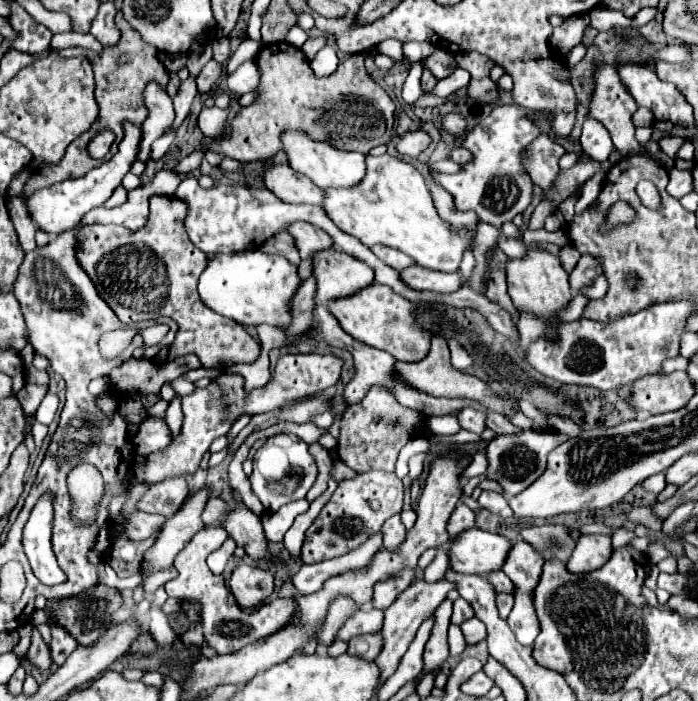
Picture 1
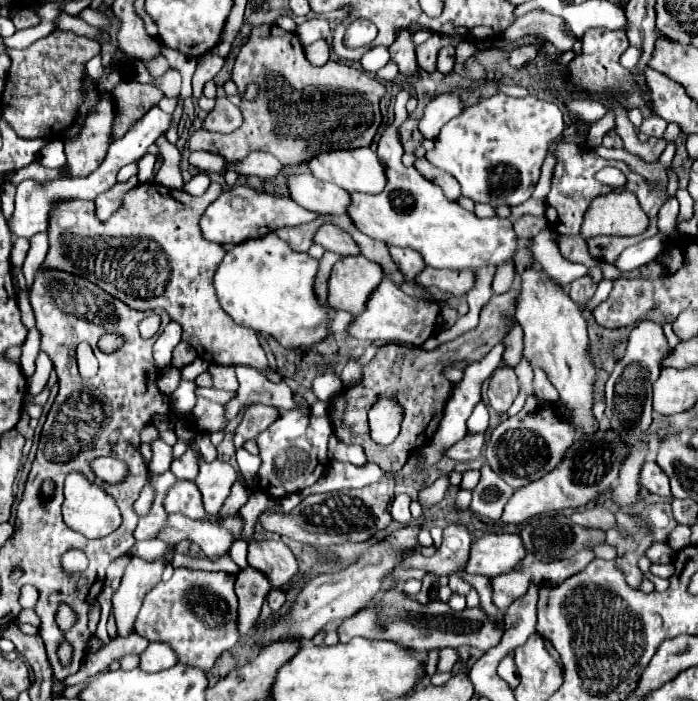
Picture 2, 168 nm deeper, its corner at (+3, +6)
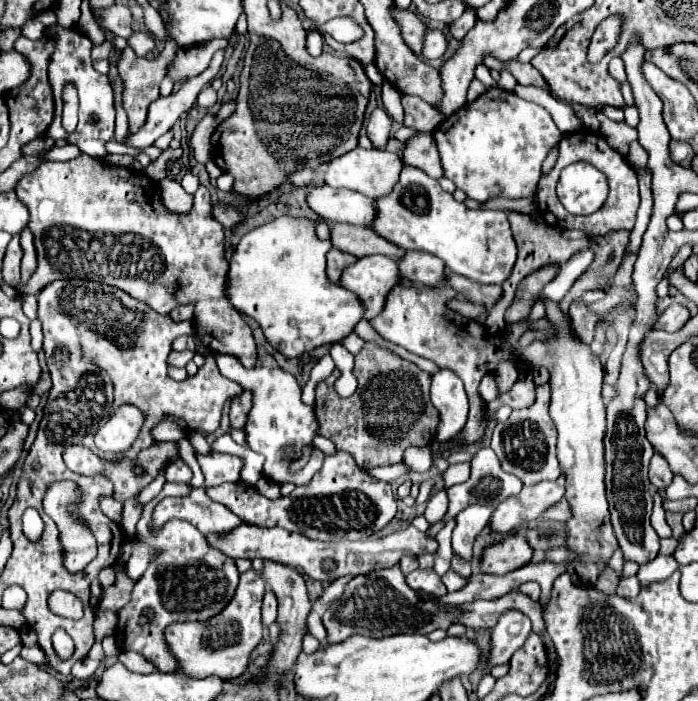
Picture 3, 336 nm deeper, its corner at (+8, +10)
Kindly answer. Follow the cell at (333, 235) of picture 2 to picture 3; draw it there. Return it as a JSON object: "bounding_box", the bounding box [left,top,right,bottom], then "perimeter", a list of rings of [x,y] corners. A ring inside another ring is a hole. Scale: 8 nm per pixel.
{"bounding_box":[330,224,404,260],"perimeter":[[[334,224],[330,240],[332,240],[334,248],[348,252],[356,258],[370,256],[370,254],[386,254],[386,256],[392,256],[396,260],[402,260],[402,256],[404,256],[402,248],[384,240],[372,228],[364,228],[364,226]]]}

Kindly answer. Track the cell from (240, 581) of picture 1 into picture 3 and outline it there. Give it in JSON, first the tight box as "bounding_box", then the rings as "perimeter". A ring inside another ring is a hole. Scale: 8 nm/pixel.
{"bounding_box":[166,570,264,680],"perimeter":[[[248,570],[240,576],[240,584],[236,588],[234,598],[228,606],[216,614],[216,618],[208,618],[204,622],[174,622],[166,628],[166,644],[172,654],[176,654],[178,674],[188,678],[206,678],[220,676],[224,680],[240,678],[248,664],[252,662],[250,652],[262,640],[262,622],[260,608],[264,598],[264,578],[254,570]]]}

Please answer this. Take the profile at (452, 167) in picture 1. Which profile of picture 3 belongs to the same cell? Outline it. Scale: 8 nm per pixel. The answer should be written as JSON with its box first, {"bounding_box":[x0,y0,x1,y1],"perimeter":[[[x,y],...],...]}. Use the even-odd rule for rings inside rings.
{"bounding_box":[326,148,402,198],"perimeter":[[[356,148],[340,158],[334,158],[330,162],[330,170],[326,172],[326,184],[334,186],[334,188],[348,188],[348,190],[356,190],[368,198],[384,198],[386,194],[390,194],[390,190],[394,188],[394,184],[398,182],[400,170],[402,170],[402,160],[398,154],[380,150],[380,148]]]}

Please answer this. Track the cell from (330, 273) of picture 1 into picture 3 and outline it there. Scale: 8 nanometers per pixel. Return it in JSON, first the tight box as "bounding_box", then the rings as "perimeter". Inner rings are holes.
{"bounding_box":[340,256,402,318],"perimeter":[[[364,256],[356,264],[348,266],[340,284],[356,292],[366,306],[366,318],[376,318],[386,304],[386,294],[402,282],[398,262],[388,256]]]}

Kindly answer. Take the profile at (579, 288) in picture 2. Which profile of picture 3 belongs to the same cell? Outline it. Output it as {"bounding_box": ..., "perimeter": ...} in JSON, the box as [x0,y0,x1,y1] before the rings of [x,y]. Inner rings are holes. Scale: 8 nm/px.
{"bounding_box":[568,298,600,344],"perimeter":[[[580,298],[572,302],[568,314],[570,314],[570,322],[574,322],[574,334],[578,334],[578,338],[582,338],[584,342],[590,344],[600,318],[594,312],[590,312]]]}

